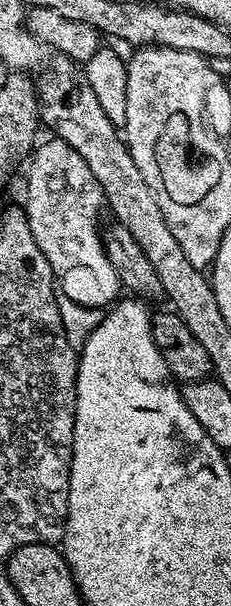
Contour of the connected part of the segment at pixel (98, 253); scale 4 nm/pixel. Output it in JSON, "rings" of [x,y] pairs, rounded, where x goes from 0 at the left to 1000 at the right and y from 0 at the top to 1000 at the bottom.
{"rings":[[[234,224],[208,229],[208,234],[173,233],[126,256],[134,276],[117,281],[117,333],[108,332],[126,383],[143,383],[143,396],[160,396],[160,409],[195,416],[195,429],[212,429],[212,442],[238,455],[268,490],[277,493],[290,490],[307,497],[294,500],[342,508],[476,507],[519,490],[524,467],[489,436],[472,436],[446,408],[429,345],[442,348],[455,335],[437,304],[420,304],[420,290],[385,284],[385,271],[368,271],[368,264],[351,264],[342,252],[316,251],[299,238]]]}

